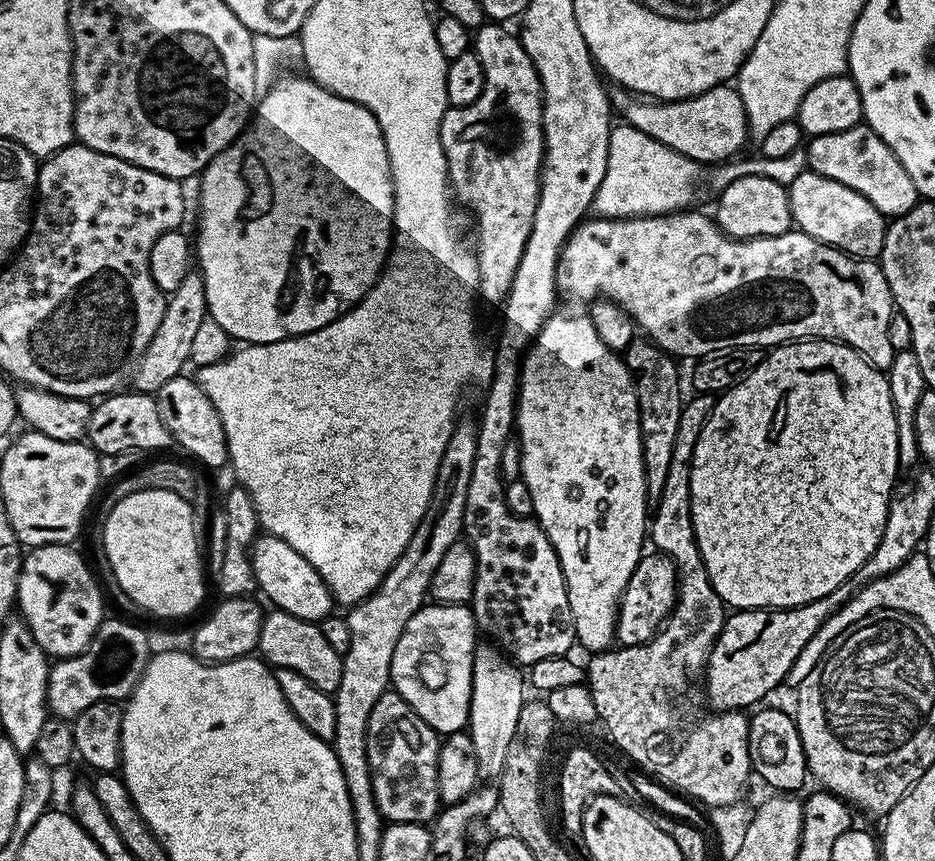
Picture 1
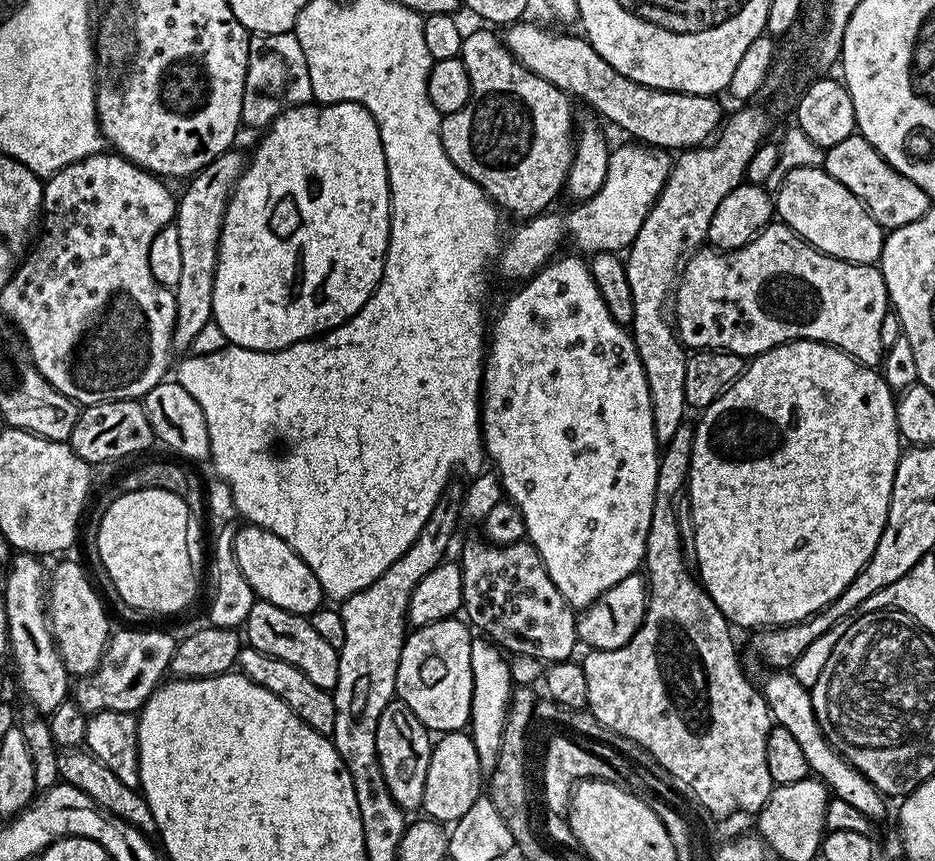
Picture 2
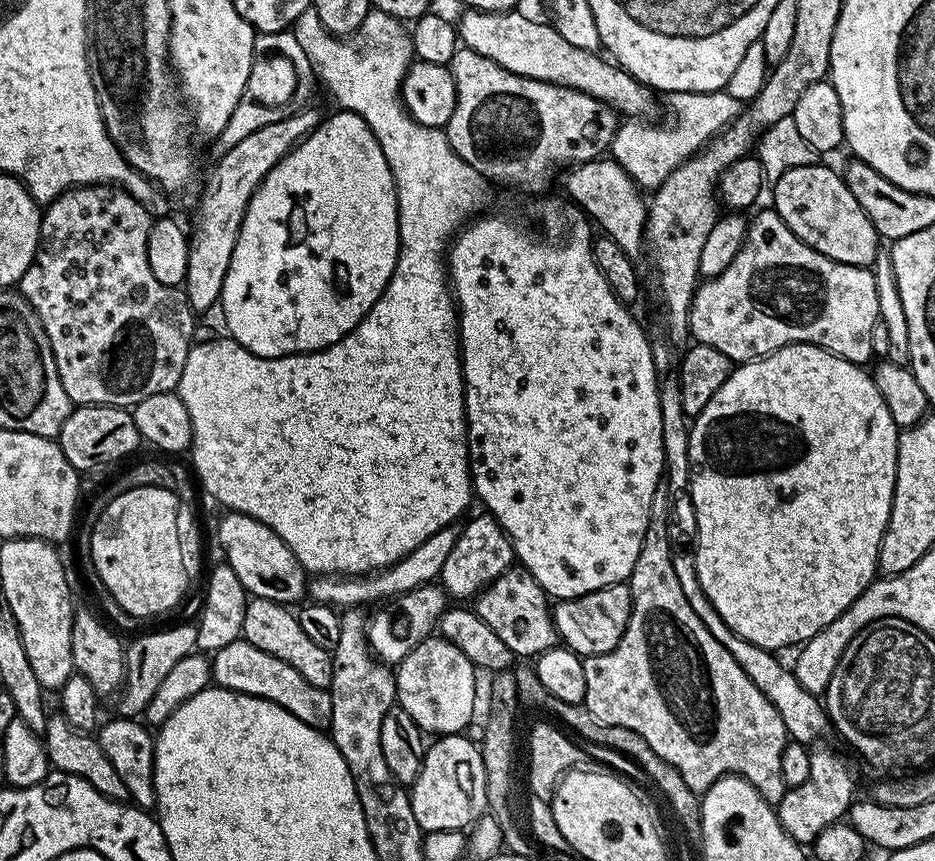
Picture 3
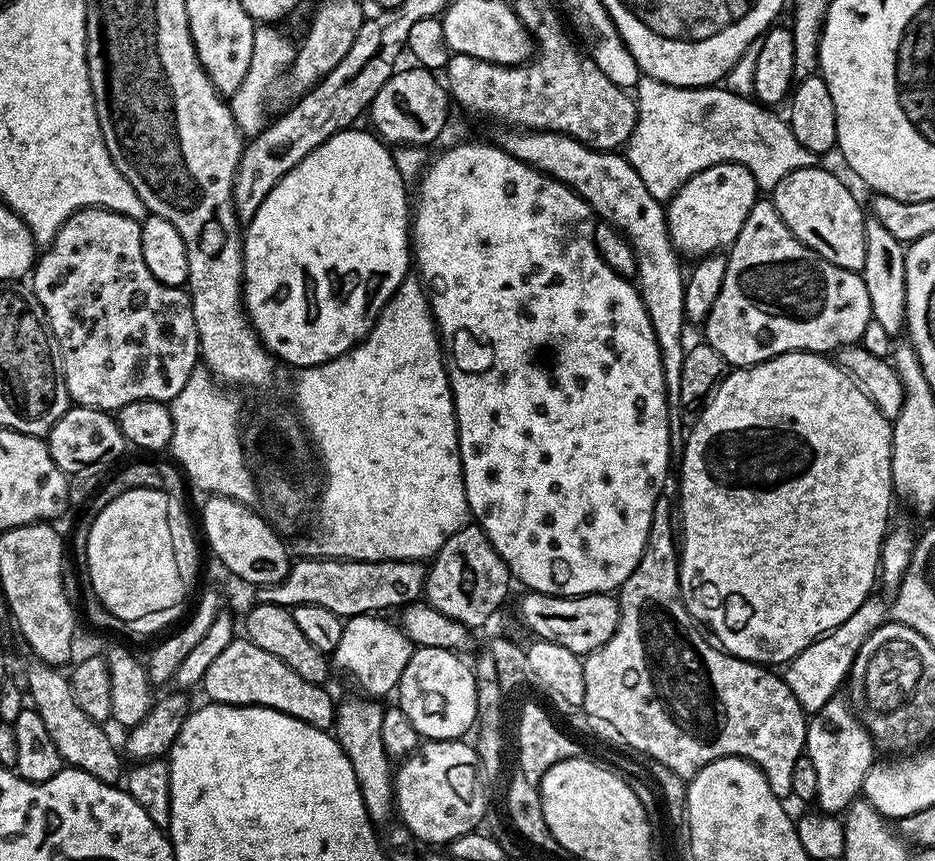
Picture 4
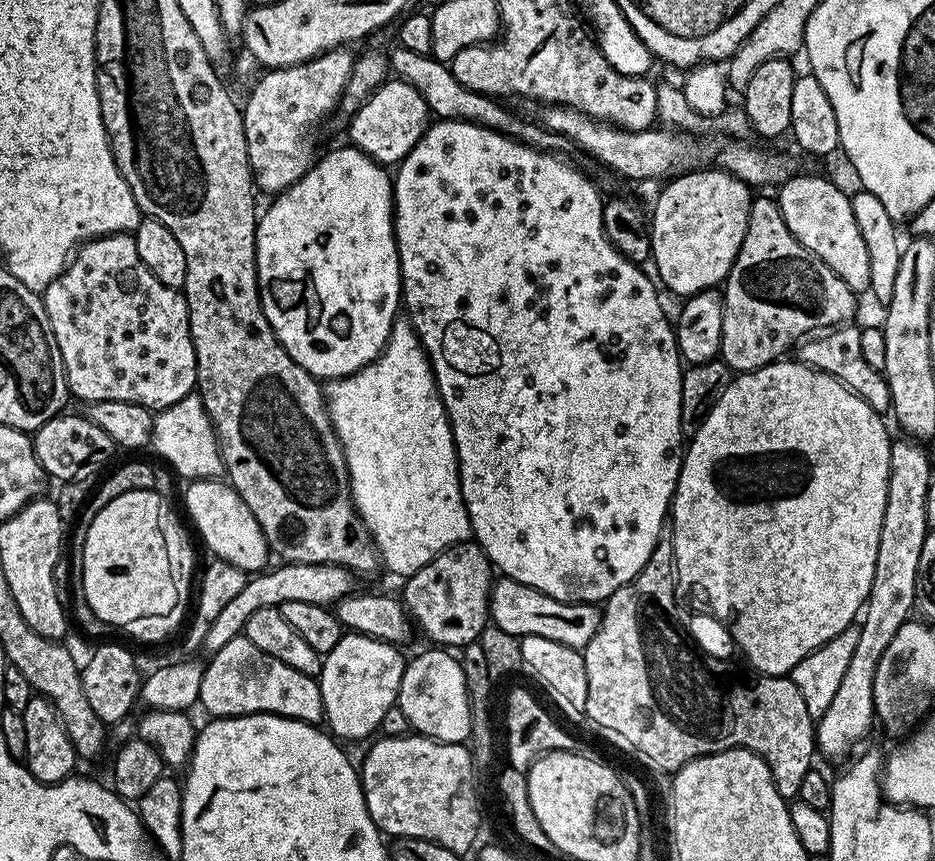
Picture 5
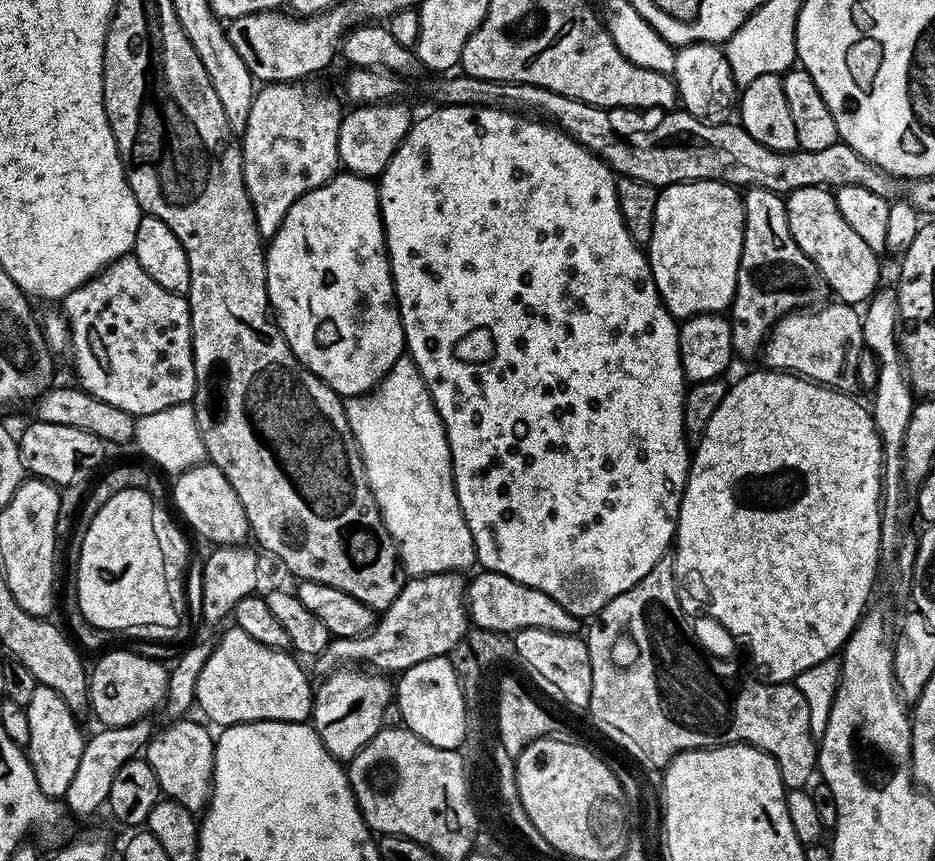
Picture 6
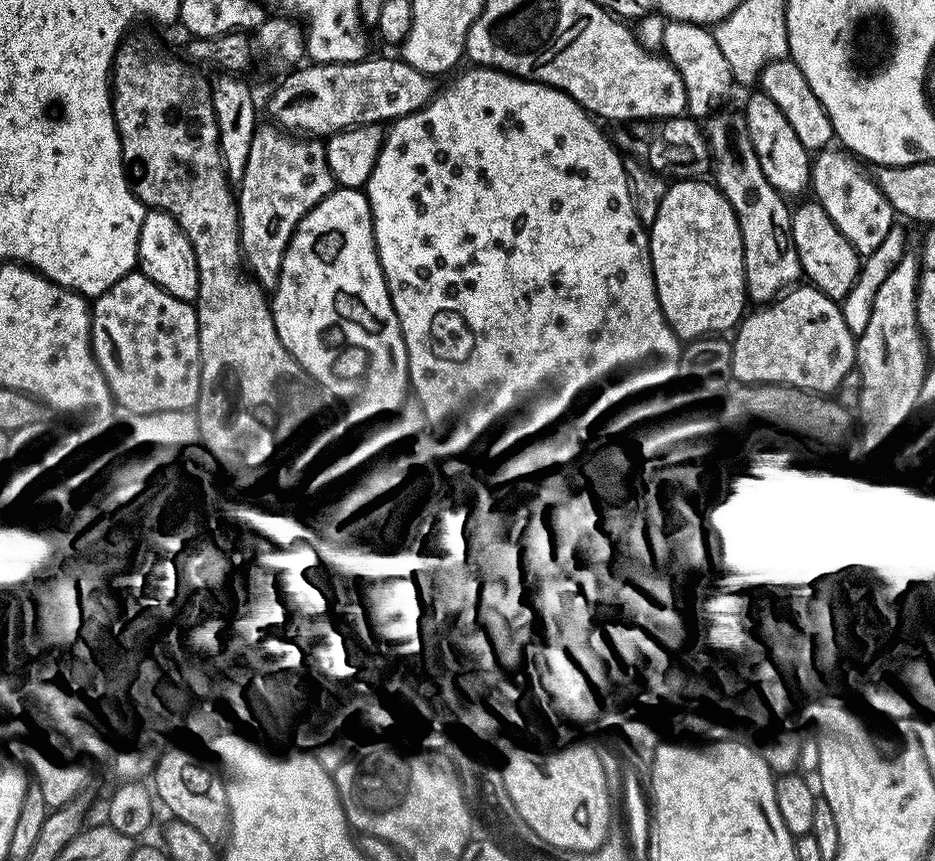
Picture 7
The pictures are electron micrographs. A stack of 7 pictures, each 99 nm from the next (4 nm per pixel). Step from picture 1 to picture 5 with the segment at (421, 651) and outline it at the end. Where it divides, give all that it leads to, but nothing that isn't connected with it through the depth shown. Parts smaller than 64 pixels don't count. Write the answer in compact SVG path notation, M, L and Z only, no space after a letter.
M432 650L424 652L407 661L404 665L402 682L400 683L399 711L403 712L404 719L409 725L413 724L417 733L440 740L443 744L464 744L472 734L472 715L468 705L468 691L466 678L462 674L459 659L448 650Z

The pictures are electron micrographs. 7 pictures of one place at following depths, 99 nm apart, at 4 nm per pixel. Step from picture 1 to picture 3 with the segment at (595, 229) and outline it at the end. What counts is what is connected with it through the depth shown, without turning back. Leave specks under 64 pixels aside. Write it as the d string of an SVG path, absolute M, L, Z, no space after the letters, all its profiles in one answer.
M775 210L760 212L756 217L751 217L748 233L744 239L744 245L738 250L734 262L730 262L726 266L726 270L722 270L720 276L705 279L697 287L694 298L692 299L692 305L688 311L688 330L691 339L697 344L714 346L714 350L722 350L722 354L726 354L726 358L730 358L734 362L758 360L761 356L769 356L771 352L776 352L788 344L813 344L819 348L825 348L828 352L832 352L836 356L841 356L850 362L864 366L867 365L867 360L870 358L873 359L874 356L872 340L874 326L878 323L880 323L878 286L874 286L874 274L872 273L871 267L859 268L858 266L850 266L849 264L834 262L830 258L826 258L821 252L814 250L809 244L797 238Z

